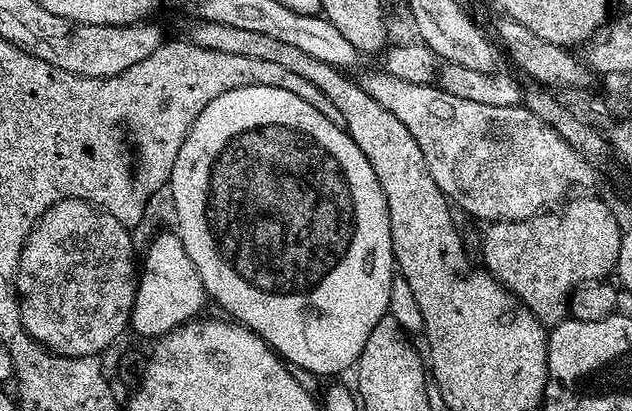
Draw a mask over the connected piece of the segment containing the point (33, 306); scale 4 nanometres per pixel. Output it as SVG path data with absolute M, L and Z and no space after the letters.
M65 197L59 203L55 203L42 215L29 232L25 240L23 251L19 255L17 264L17 296L21 303L21 322L29 332L29 336L39 344L45 346L50 353L60 353L63 357L96 357L103 354L105 348L120 335L124 329L128 330L133 316L133 300L137 294L137 282L139 280L139 261L133 258L133 241L129 238L130 230L115 215L111 215L105 209L85 201L81 197Z

